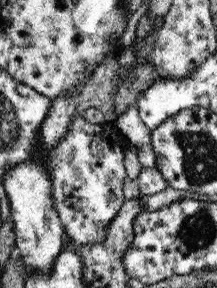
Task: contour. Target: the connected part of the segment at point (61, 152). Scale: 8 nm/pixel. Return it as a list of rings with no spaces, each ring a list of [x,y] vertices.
[[[76,114],[69,135],[61,140],[53,160],[53,191],[57,211],[63,221],[66,239],[77,243],[102,241],[104,228],[123,207],[125,196],[122,182],[129,176],[124,167],[124,150],[129,142],[112,123],[93,125]]]

